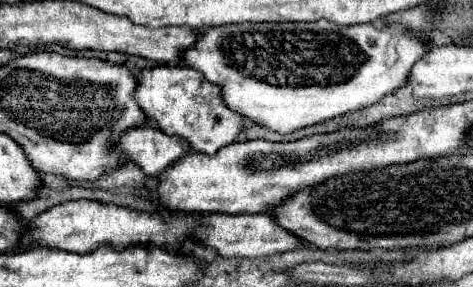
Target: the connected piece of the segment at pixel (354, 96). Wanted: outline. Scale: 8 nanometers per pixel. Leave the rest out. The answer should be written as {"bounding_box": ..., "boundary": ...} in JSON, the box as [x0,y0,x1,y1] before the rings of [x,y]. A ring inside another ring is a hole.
{"bounding_box":[183,21,425,133],"boundary":[[[317,21],[317,23],[259,23],[259,25],[251,25],[251,23],[243,23],[243,25],[223,25],[219,29],[203,29],[199,31],[199,41],[195,41],[195,45],[191,45],[191,49],[187,53],[183,53],[183,63],[187,67],[193,67],[197,71],[201,71],[207,81],[221,85],[223,89],[223,101],[231,111],[241,113],[243,117],[251,119],[257,125],[263,125],[267,129],[273,129],[277,133],[293,133],[301,127],[309,127],[339,115],[345,115],[349,111],[357,111],[363,107],[369,107],[373,103],[377,103],[379,99],[383,99],[385,95],[393,93],[395,89],[399,89],[401,85],[405,85],[411,67],[415,65],[415,61],[419,57],[423,57],[425,53],[425,41],[417,39],[413,35],[407,35],[407,31],[403,27],[383,27],[377,29],[373,25],[349,25],[347,29],[343,29],[343,25],[331,25],[329,21]]]}

